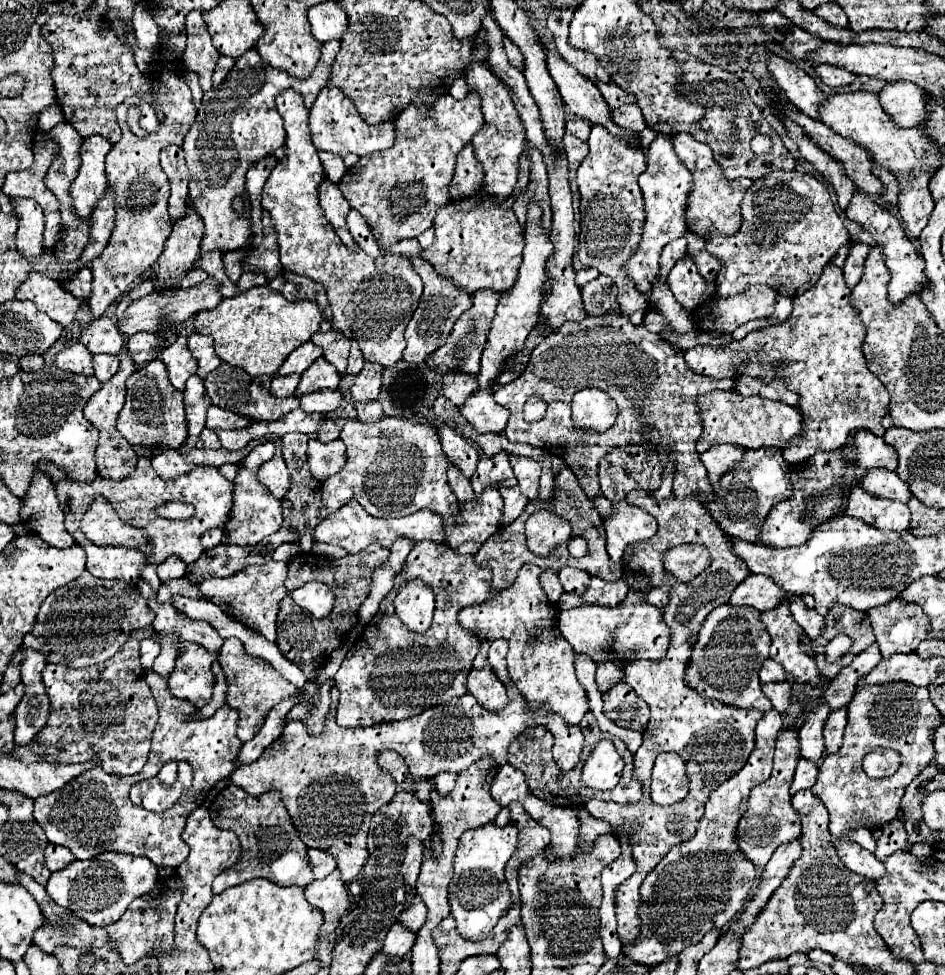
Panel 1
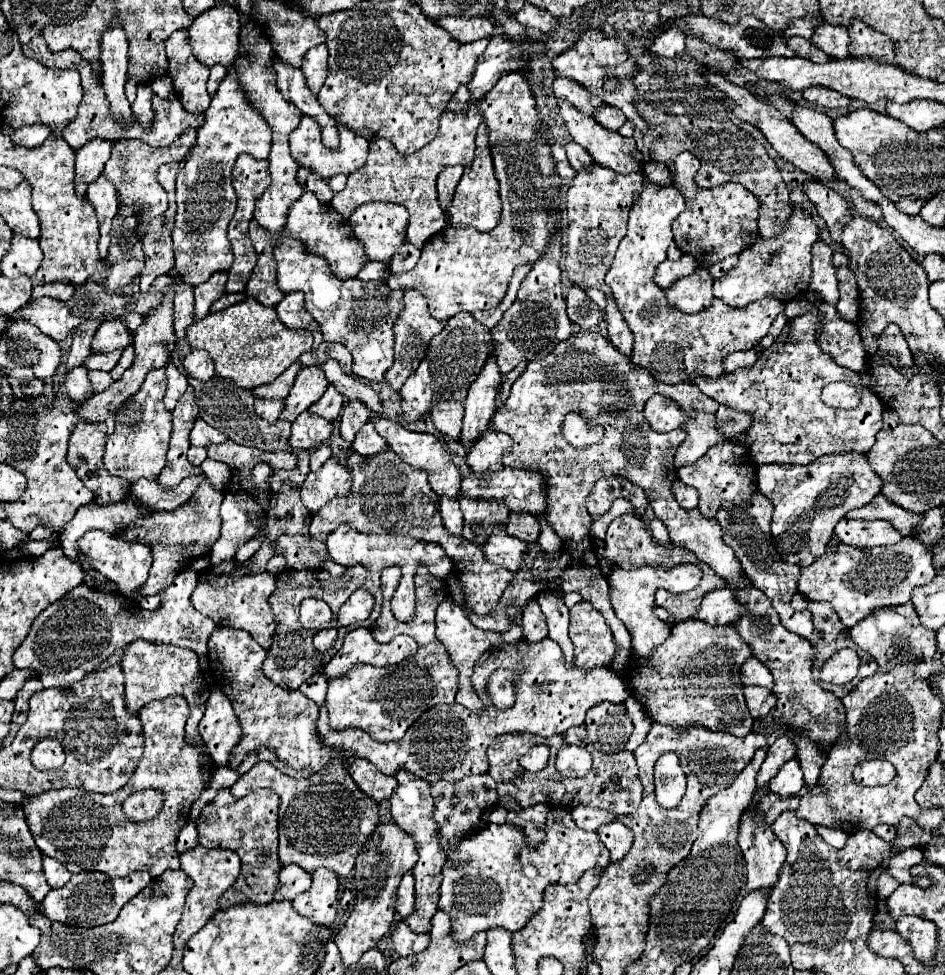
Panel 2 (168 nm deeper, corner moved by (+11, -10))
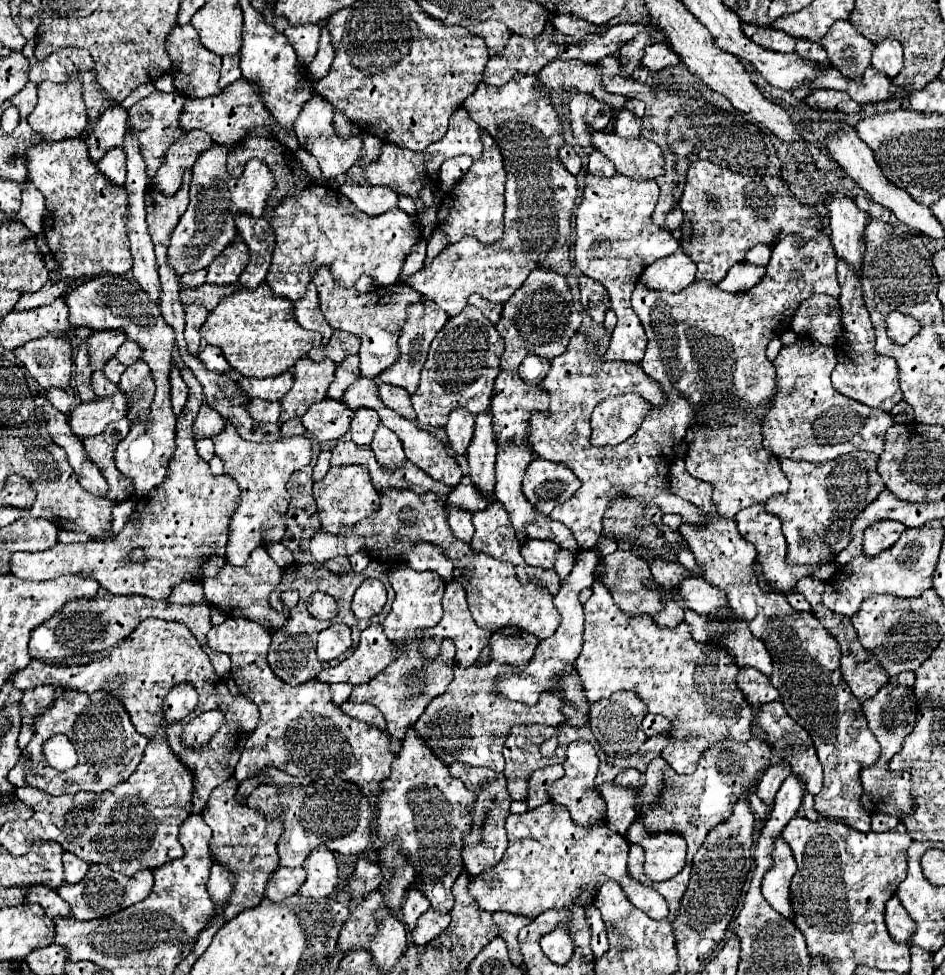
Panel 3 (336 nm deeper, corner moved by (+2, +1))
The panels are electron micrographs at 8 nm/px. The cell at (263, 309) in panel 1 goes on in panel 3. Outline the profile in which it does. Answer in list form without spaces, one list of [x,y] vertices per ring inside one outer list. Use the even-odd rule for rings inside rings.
[[[262,283],[256,291],[240,289],[230,297],[224,297],[218,307],[208,315],[206,323],[200,329],[200,335],[206,343],[222,349],[226,361],[232,369],[240,371],[244,377],[276,377],[298,359],[302,359],[310,347],[320,347],[322,337],[314,331],[306,331],[296,323],[294,303],[284,297],[276,297],[268,283]]]

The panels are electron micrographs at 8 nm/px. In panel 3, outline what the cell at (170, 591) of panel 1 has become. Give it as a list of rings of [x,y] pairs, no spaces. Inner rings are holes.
[[[102,587],[98,589],[98,595],[94,599],[70,601],[46,623],[38,625],[30,633],[28,651],[30,651],[30,657],[34,657],[34,659],[60,663],[72,655],[84,655],[84,653],[94,653],[94,651],[102,651],[102,649],[112,649],[122,639],[126,639],[138,627],[138,623],[142,623],[148,617],[184,623],[192,631],[192,635],[198,639],[204,653],[210,657],[216,673],[220,677],[230,673],[230,657],[226,653],[212,651],[206,645],[206,633],[212,629],[210,609],[206,605],[176,605],[170,601],[154,601],[154,599],[148,599],[142,595],[112,595],[110,591],[106,591]]]

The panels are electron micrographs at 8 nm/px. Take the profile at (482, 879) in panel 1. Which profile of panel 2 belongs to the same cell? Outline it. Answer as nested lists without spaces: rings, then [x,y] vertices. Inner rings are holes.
[[[551,808],[547,814],[545,832],[547,832],[545,842],[539,844],[537,848],[529,848],[525,844],[521,830],[513,828],[509,824],[503,824],[503,826],[489,824],[485,830],[479,830],[477,834],[471,834],[459,842],[459,846],[455,850],[459,864],[453,866],[453,862],[447,860],[447,864],[443,866],[441,896],[439,896],[439,906],[437,906],[441,912],[449,914],[451,932],[453,932],[455,940],[461,940],[461,942],[471,940],[477,932],[485,932],[489,928],[505,928],[509,932],[515,932],[521,926],[525,926],[525,922],[541,908],[543,890],[549,884],[553,884],[553,882],[571,884],[571,882],[577,882],[581,878],[581,874],[589,868],[595,868],[595,866],[607,868],[609,866],[609,850],[605,848],[605,844],[599,840],[599,836],[595,832],[585,832],[585,830],[577,828],[577,824],[573,822],[573,818],[567,810]]]

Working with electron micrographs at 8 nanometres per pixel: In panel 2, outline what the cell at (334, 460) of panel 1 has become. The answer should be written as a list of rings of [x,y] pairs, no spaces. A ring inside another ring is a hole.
[[[331,456],[319,470],[307,474],[307,480],[301,486],[301,500],[307,510],[315,514],[337,494],[349,494],[349,470]]]

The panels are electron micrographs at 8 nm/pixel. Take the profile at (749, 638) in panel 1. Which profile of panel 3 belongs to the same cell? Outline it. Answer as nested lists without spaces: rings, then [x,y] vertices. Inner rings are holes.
[[[600,579],[592,585],[592,597],[584,603],[584,639],[582,639],[582,653],[576,659],[576,671],[580,675],[586,699],[590,703],[610,697],[616,691],[634,691],[648,703],[650,713],[660,713],[674,723],[672,737],[676,743],[670,743],[662,757],[664,761],[680,775],[694,773],[698,759],[710,745],[732,739],[732,741],[748,741],[750,739],[750,723],[752,723],[752,709],[744,695],[736,687],[736,673],[738,665],[728,657],[728,653],[716,645],[702,645],[690,637],[690,629],[686,623],[680,623],[674,629],[658,629],[648,615],[642,617],[626,617],[612,601],[612,595],[602,585]]]

